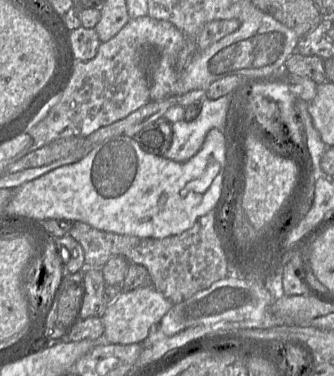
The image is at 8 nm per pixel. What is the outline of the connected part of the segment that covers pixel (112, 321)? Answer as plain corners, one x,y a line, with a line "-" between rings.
152,285
130,292
122,292
106,307
101,317
104,325
103,341
101,342
121,345
142,342
149,335
151,328
160,322
172,306
173,303

